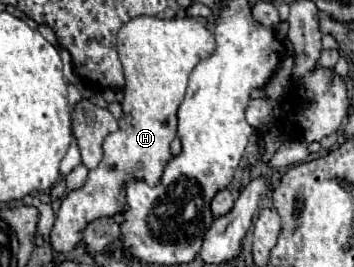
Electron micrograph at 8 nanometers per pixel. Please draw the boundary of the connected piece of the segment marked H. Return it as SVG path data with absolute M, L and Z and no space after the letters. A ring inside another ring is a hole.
M135 17L127 21L117 35L117 47L119 47L119 59L123 63L125 71L125 99L123 99L123 117L119 119L119 131L107 135L103 143L103 159L97 169L89 171L89 177L83 187L71 191L67 199L61 203L61 209L57 213L55 225L51 229L51 245L55 251L71 251L77 243L81 243L81 229L99 219L99 217L111 217L117 213L127 211L125 201L125 183L129 179L143 179L149 185L155 187L163 175L163 167L173 159L171 155L171 141L177 137L177 107L183 101L185 89L187 89L187 77L195 69L195 65L207 55L213 55L215 51L215 37L207 31L201 19L195 17L183 17L183 19L157 19L157 17Z

